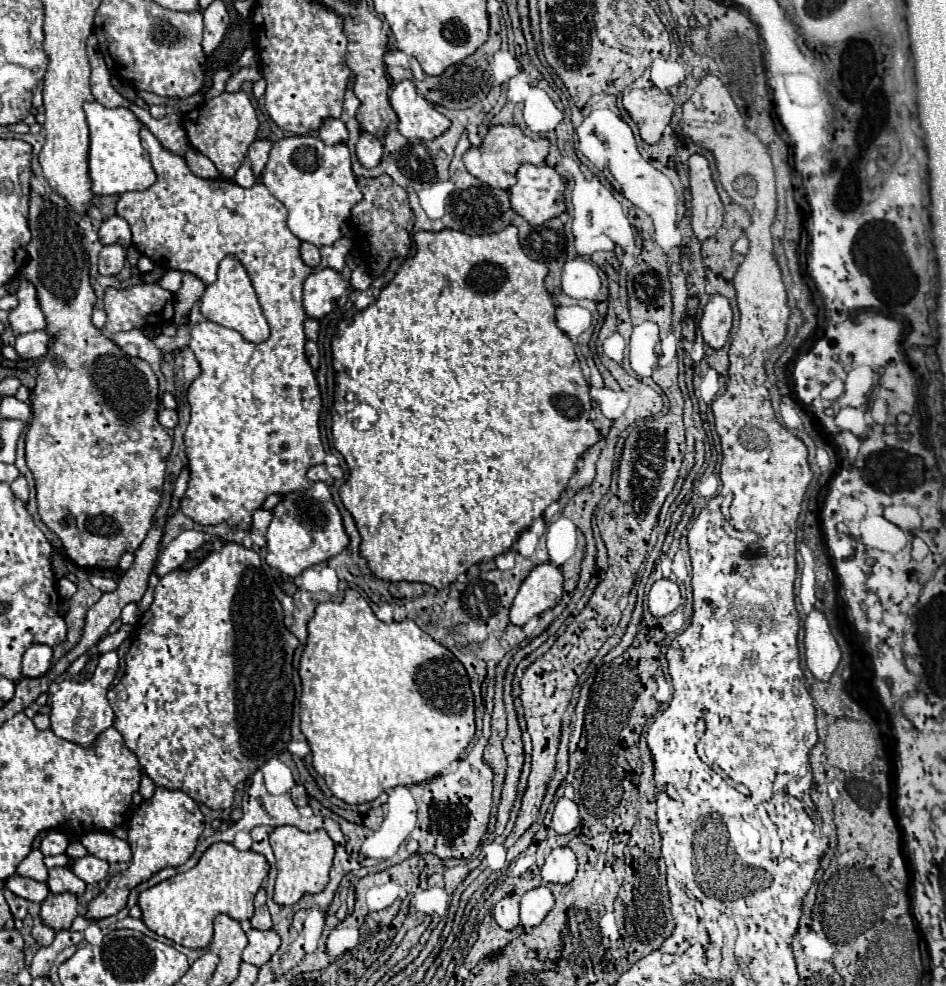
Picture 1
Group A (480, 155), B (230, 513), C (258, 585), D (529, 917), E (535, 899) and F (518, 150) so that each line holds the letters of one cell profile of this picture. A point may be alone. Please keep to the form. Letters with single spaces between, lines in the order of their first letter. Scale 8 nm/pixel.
A F
B
C
D E

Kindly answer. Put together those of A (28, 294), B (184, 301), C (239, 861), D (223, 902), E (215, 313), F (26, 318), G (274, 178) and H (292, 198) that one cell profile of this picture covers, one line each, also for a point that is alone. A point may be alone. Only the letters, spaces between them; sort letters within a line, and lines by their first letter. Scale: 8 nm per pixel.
A F
B
C D
E
G H

